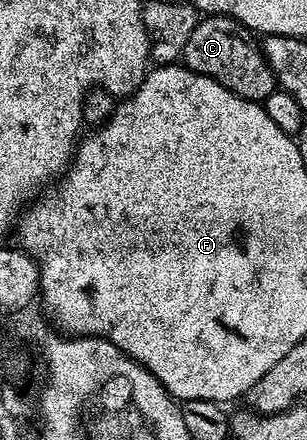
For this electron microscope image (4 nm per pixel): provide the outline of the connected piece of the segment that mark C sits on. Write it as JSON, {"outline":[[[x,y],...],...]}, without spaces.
{"outline":[[[205,16],[198,21],[195,32],[191,32],[187,39],[187,48],[183,55],[183,65],[189,70],[199,72],[203,76],[211,76],[219,84],[226,86],[231,92],[243,96],[252,102],[264,103],[267,96],[271,96],[274,90],[278,89],[277,77],[273,75],[273,70],[267,64],[260,45],[252,37],[243,33],[242,27],[231,18],[224,16]]]}

